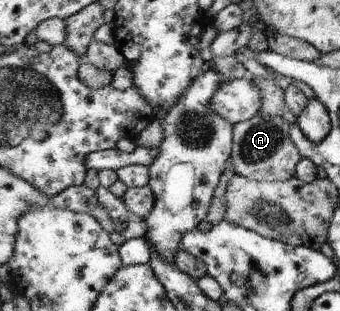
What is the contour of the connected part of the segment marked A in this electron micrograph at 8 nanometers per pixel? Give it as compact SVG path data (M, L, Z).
M258 112L248 121L233 127L232 167L236 175L254 181L283 182L296 175L297 164L301 161L301 150L290 137L290 124L281 116L269 116Z

